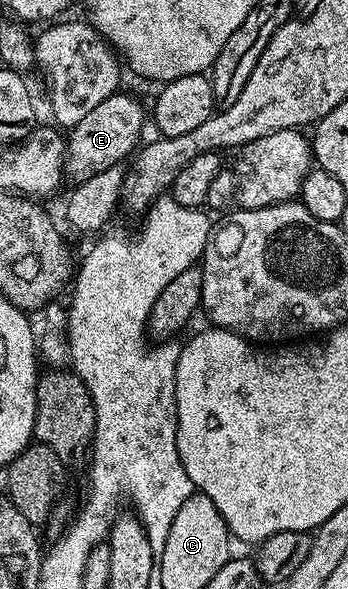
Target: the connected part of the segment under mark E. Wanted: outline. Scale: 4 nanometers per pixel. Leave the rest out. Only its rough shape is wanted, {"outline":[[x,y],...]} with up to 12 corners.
{"outline":[[119,92],[69,127],[65,177],[87,182],[139,149],[145,110]]}

